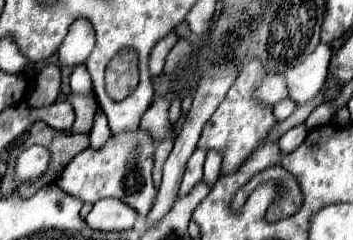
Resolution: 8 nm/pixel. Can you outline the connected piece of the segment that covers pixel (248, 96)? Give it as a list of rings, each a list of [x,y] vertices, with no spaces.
[[[250,59],[248,63],[244,63],[244,67],[242,67],[240,75],[236,77],[232,89],[228,91],[226,99],[220,103],[220,107],[214,111],[214,115],[204,125],[198,147],[222,151],[224,153],[224,161],[222,161],[224,173],[238,171],[238,167],[246,161],[246,157],[258,147],[258,143],[266,137],[270,127],[276,123],[276,119],[272,115],[272,107],[262,105],[252,99],[254,85],[260,83],[264,77],[266,77],[266,71],[258,59]]]

